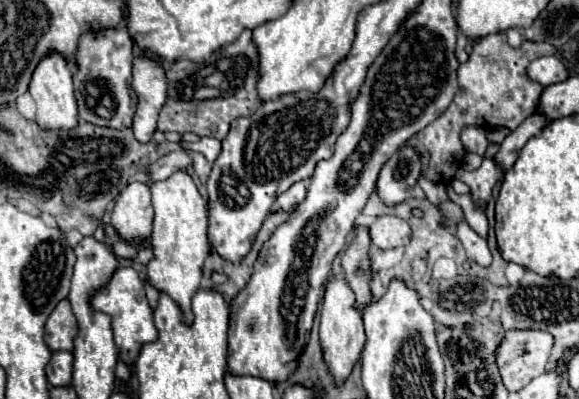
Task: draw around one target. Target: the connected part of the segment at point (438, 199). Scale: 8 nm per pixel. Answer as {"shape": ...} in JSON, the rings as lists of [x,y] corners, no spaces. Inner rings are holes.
{"shape":[[[422,171],[422,177],[418,179],[418,185],[420,185],[422,191],[426,193],[428,201],[434,203],[436,207],[440,207],[444,201],[450,201],[450,197],[448,197],[446,191],[444,191],[444,185],[442,185],[442,183],[432,183],[432,181],[428,181],[428,179],[424,177],[424,171]]]}

